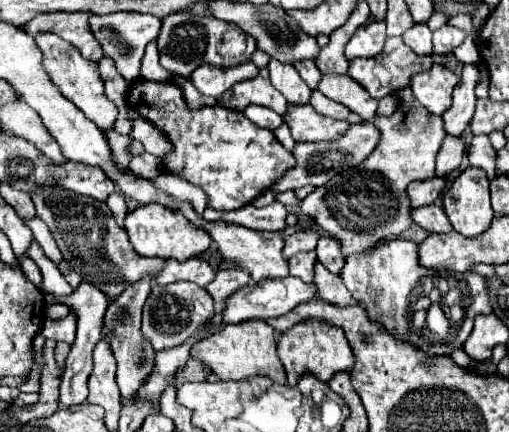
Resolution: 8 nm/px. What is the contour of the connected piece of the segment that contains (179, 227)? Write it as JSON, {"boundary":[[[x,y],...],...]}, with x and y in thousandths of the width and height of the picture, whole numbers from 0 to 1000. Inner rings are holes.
{"boundary":[[[279,472],[267,486],[251,491],[244,532],[263,579],[287,597],[342,597],[350,606],[365,606],[397,588],[417,560],[417,551],[397,528],[385,528],[358,495],[342,495],[342,486],[326,486],[326,477],[318,472]]]}

